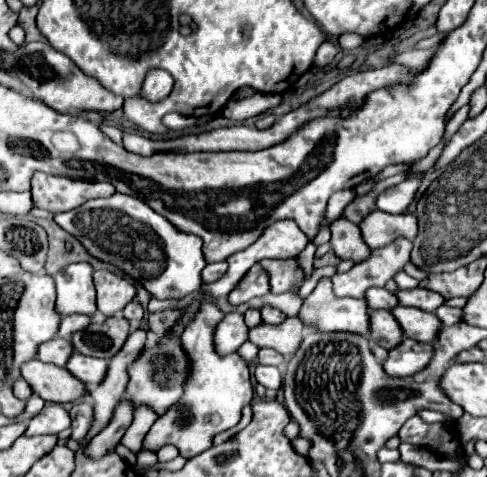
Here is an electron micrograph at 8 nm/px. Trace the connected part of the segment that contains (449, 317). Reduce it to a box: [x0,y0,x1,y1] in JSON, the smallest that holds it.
[434,306,462,324]

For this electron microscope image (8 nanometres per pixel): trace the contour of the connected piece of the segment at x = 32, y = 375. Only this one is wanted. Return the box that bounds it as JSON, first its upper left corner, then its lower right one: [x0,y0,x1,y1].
[22,360,86,402]

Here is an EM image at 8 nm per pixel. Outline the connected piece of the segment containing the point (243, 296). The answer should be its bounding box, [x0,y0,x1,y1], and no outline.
[228,262,270,304]

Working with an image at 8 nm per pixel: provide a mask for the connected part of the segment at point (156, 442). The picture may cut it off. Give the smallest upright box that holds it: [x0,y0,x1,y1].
[144,300,254,460]

